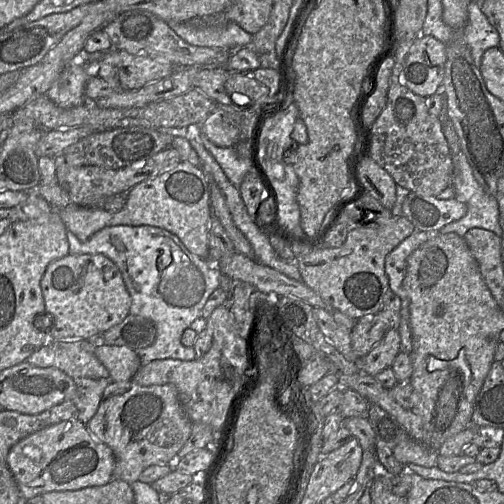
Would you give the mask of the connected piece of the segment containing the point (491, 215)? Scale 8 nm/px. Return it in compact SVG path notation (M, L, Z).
M459 145L458 149L458 153L453 154L452 158L454 172L451 186L455 191L455 198L466 205L467 211L461 219L445 225L438 233L456 233L463 237L471 228L483 228L501 237L503 231L497 200L478 183Z

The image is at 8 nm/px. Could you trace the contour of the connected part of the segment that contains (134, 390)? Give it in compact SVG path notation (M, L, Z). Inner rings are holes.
M133 380L111 382L87 428L114 453L113 479L129 484L152 465L172 465L191 434L192 422L186 415L173 384L140 386Z

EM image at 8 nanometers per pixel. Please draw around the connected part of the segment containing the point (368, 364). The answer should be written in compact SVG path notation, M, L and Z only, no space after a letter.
M389 329L383 338L362 358L359 367L375 377L382 370L391 367L400 352L400 335L398 329Z

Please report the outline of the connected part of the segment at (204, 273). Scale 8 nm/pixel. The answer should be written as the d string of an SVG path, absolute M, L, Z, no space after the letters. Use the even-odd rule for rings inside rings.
M148 225L105 227L84 242L67 230L67 240L72 255L102 254L112 260L119 268L131 296L130 314L144 317L154 323L154 343L149 347L134 350L140 358L141 366L153 360L192 361L196 358L193 347L182 345L181 336L201 317L207 299L220 285L221 272L216 265L209 265L206 259L190 253L171 232Z

